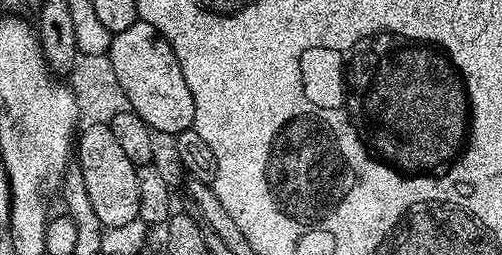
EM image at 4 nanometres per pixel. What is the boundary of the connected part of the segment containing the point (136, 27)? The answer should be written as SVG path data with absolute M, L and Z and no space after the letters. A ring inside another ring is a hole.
M138 19L127 31L119 31L112 34L109 59L114 65L115 76L119 86L129 100L129 108L147 123L154 134L170 133L176 135L193 128L195 119L195 99L191 99L191 87L187 87L187 79L183 79L183 71L167 43L167 39L161 36L160 31L151 23Z

